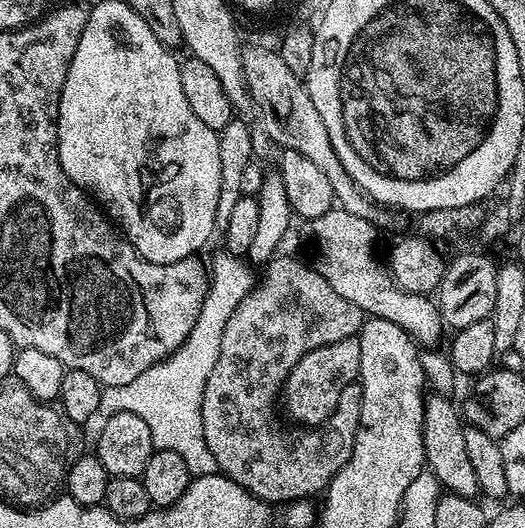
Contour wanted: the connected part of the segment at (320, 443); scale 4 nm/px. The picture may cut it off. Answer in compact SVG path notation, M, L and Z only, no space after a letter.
M253 290L241 300L223 329L222 346L219 349L218 360L215 361L214 370L210 373L206 380L205 391L202 393L202 436L206 436L206 448L210 448L216 461L216 468L219 473L224 474L230 480L234 480L237 484L251 492L255 498L260 498L263 502L269 504L287 504L290 502L299 502L301 500L311 499L311 494L319 495L328 489L330 480L342 468L342 464L346 464L346 460L350 460L350 452L354 448L354 440L356 433L360 427L360 417L362 416L362 388L358 384L354 384L350 388L346 388L346 392L342 392L342 400L338 400L338 408L334 408L334 412L321 426L306 426L303 428L292 428L296 430L280 430L277 412L268 414L268 394L264 394L264 382L260 382L260 378L268 378L268 354L264 354L264 330L260 330L260 326L264 326L264 322L268 322L268 294L256 294Z

